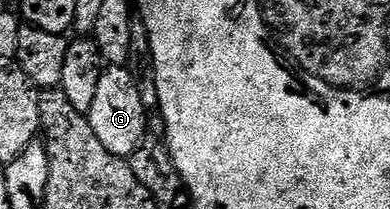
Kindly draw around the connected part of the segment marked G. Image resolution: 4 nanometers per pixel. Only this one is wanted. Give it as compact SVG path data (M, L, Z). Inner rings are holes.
M111 65L102 68L99 75L99 88L95 91L95 100L91 102L91 111L87 115L91 131L99 138L99 143L116 157L129 158L146 140L145 128L149 121L147 110L141 98L141 86L138 78L128 68Z

